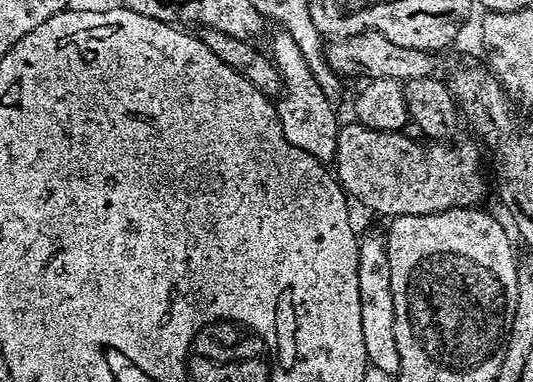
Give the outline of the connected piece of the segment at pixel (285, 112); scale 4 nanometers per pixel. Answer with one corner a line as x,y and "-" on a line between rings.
276,30
272,36
272,49
270,55
277,70
280,71
280,83
282,91
275,101
276,116
280,119
282,134
286,142
298,146
306,154
321,162
332,162
336,159
336,147
338,146
338,134
341,121
336,121
336,108
329,101
322,87
315,82
312,73
302,53
298,50
298,44
290,38
290,34
283,30

